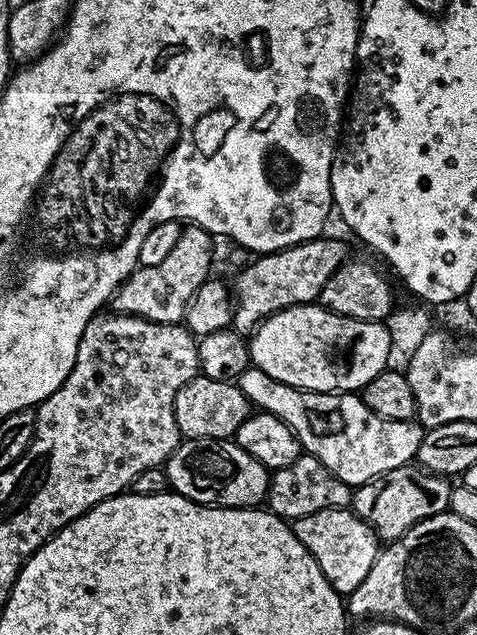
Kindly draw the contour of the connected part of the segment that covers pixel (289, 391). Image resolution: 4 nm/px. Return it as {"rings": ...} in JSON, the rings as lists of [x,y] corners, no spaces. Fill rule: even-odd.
{"rings":[[[255,367],[245,369],[238,384],[249,406],[282,419],[282,423],[294,431],[301,450],[330,467],[330,471],[347,485],[365,485],[378,475],[386,475],[386,471],[413,464],[418,447],[422,447],[426,430],[419,421],[382,419],[382,415],[374,415],[374,411],[366,407],[359,392],[315,393],[309,389],[295,389],[270,379],[266,371]]]}

